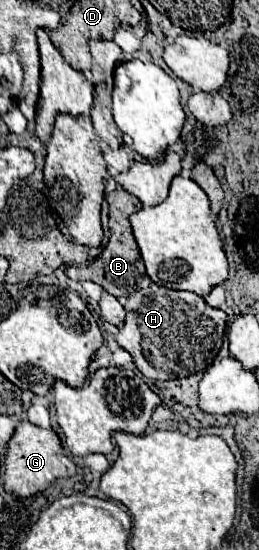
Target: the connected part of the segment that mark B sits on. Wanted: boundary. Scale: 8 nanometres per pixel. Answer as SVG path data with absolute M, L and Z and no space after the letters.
M116 189L112 191L108 197L106 197L108 205L110 205L110 221L108 221L108 227L110 227L110 241L108 245L104 247L104 251L86 267L66 267L64 273L74 279L74 281L94 281L98 283L104 291L108 291L110 295L114 297L128 297L132 295L134 291L138 291L138 283L146 277L146 271L144 271L144 263L140 259L140 251L138 251L138 245L134 241L134 235L132 235L132 227L130 227L130 221L128 217L140 209L140 201L130 195L128 191L124 189Z

